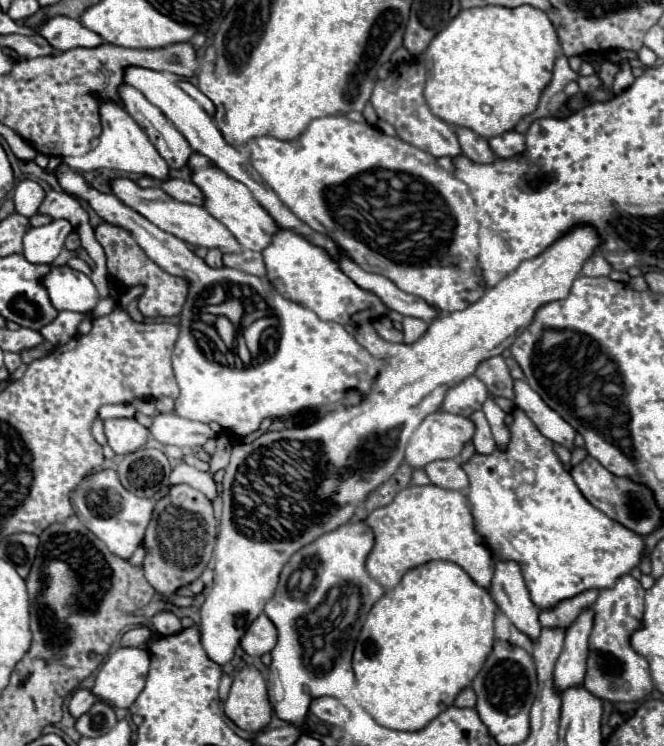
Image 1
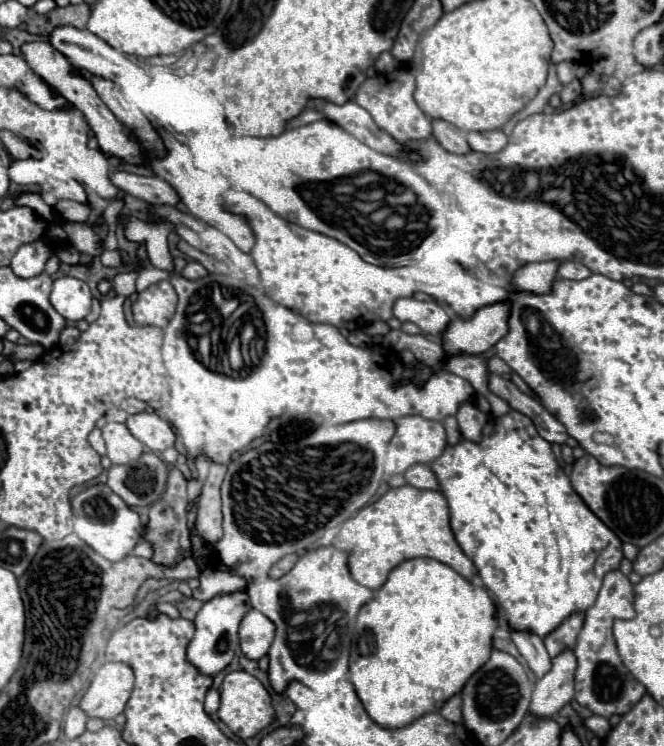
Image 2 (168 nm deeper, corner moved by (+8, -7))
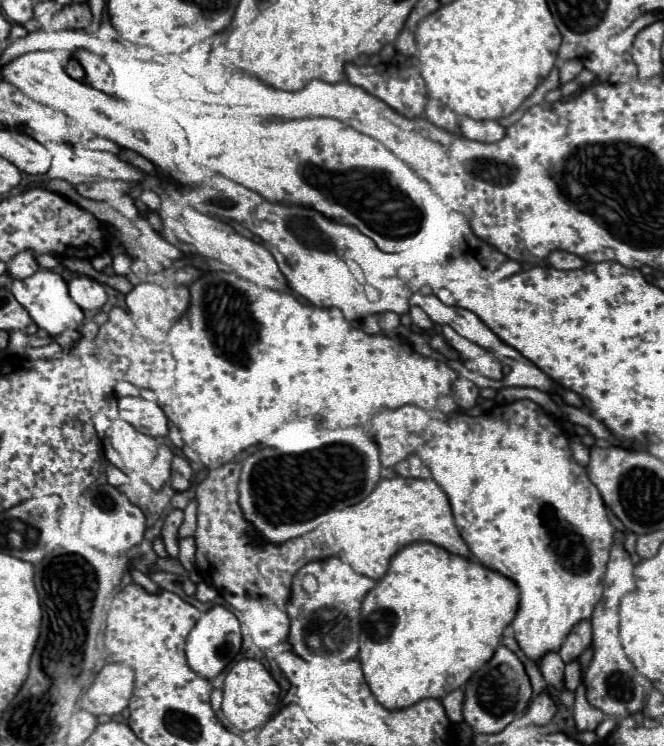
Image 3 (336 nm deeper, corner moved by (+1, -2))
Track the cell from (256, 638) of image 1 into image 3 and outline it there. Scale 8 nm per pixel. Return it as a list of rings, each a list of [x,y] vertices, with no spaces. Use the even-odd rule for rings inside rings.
[[[224,600],[230,604],[234,614],[238,614],[240,622],[250,632],[252,642],[268,650],[288,638],[290,632],[290,618],[284,610],[274,608],[268,600]]]

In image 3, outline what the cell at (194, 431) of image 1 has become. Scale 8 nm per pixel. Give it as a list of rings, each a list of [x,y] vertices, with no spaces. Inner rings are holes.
[[[126,396],[118,400],[120,418],[148,436],[168,436],[168,418],[162,408],[140,396]]]

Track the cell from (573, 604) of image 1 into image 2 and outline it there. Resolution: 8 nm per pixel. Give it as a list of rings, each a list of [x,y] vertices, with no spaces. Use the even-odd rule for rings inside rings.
[[[577,611],[577,613],[569,615],[555,631],[551,631],[543,639],[543,643],[547,647],[547,653],[551,657],[561,653],[563,649],[573,649],[573,641],[577,639],[577,633],[581,631],[581,621],[583,621],[583,613]]]

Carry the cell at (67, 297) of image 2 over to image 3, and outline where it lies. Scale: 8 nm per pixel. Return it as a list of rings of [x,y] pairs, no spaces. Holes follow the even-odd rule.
[[[76,276],[68,282],[70,288],[70,296],[72,300],[82,308],[82,310],[100,310],[106,300],[108,294],[104,290],[102,284],[98,284],[96,280],[88,278],[88,276]]]

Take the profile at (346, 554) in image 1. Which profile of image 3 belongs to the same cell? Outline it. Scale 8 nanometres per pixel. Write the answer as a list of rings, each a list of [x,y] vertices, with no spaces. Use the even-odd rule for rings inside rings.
[[[328,558],[306,564],[292,582],[292,596],[286,606],[290,616],[290,636],[288,642],[294,646],[294,652],[304,660],[312,656],[324,656],[334,664],[344,660],[354,660],[358,656],[358,630],[360,630],[360,606],[368,590],[372,590],[374,580],[354,572],[340,558]],[[306,574],[316,576],[318,590],[314,594],[304,592],[302,578]]]

